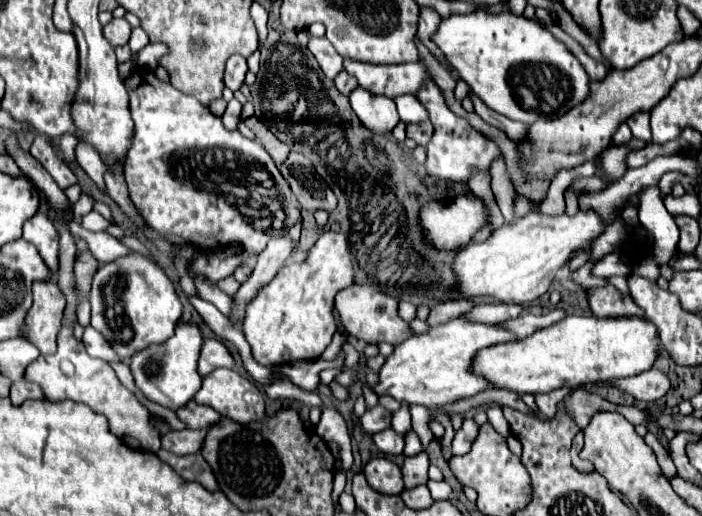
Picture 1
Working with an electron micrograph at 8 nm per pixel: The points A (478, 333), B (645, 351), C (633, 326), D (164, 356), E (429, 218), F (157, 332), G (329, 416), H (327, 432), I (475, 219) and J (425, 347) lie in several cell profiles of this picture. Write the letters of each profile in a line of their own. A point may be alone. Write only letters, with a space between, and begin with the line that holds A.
A J
B C
D
E I
F
G H

